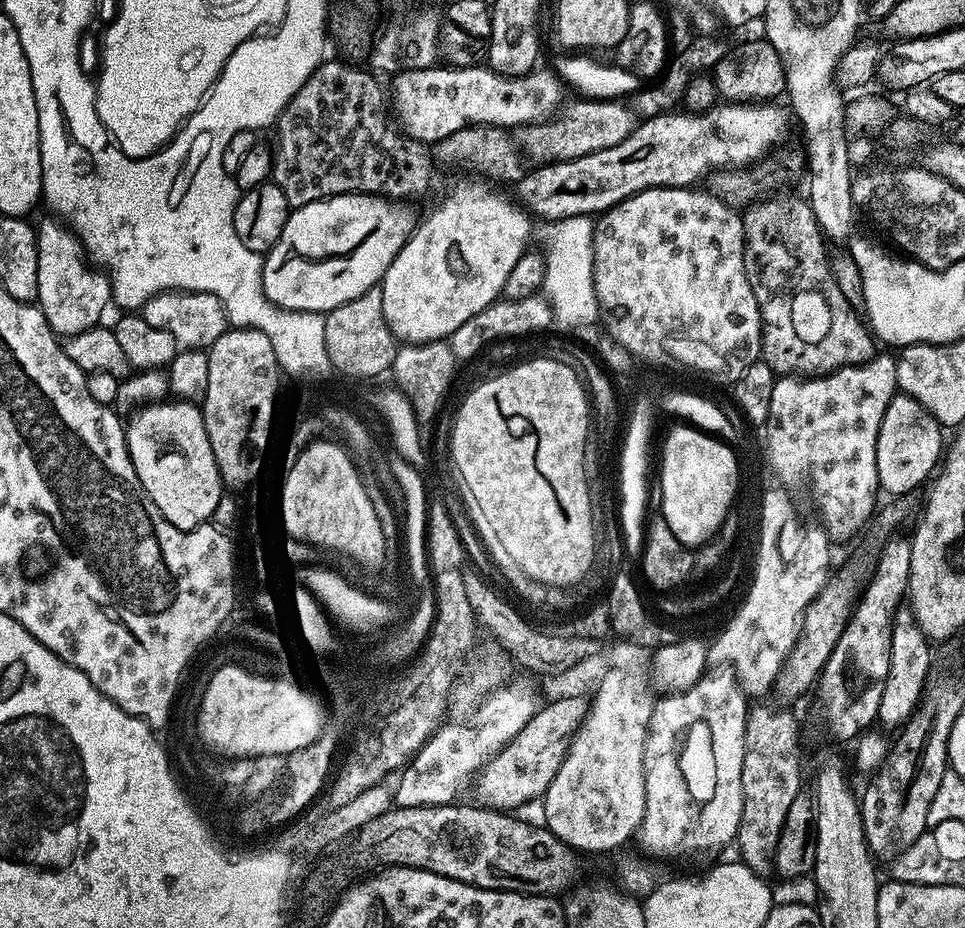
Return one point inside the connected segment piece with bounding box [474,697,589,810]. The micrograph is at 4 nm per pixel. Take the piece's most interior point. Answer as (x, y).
(524, 769)

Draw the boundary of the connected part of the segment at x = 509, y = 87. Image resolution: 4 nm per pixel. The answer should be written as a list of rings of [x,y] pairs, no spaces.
[[[487,66],[440,67],[395,73],[392,92],[390,88],[390,108],[399,127],[413,140],[437,142],[455,131],[478,124],[512,130],[543,121],[554,108],[561,107],[562,81],[552,70],[533,70],[526,76],[504,76]]]

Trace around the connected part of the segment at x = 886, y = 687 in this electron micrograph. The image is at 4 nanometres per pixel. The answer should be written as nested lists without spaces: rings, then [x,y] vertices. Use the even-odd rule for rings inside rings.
[[[897,608],[890,634],[890,670],[882,682],[882,702],[878,706],[878,720],[881,725],[884,723],[888,728],[899,730],[912,717],[912,711],[924,692],[924,682],[928,677],[933,655],[933,645],[923,630],[916,625],[911,608]]]

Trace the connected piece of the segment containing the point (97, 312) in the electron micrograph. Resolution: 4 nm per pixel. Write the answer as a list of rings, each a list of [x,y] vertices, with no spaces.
[[[44,220],[38,224],[36,234],[38,294],[36,300],[41,314],[57,337],[71,338],[88,328],[96,327],[104,320],[102,319],[104,311],[107,310],[108,304],[110,308],[112,300],[112,285],[109,277],[90,263],[83,244],[76,239],[75,235],[63,223],[52,220]]]

